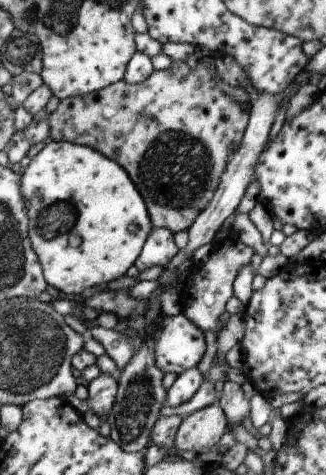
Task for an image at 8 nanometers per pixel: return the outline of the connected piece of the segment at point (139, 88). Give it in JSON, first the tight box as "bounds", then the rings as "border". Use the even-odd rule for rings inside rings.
{"bounds":[49,60,249,233],"border":[[[185,60],[172,61],[171,65],[162,70],[154,70],[153,74],[142,83],[131,85],[127,81],[119,81],[115,84],[106,86],[105,89],[98,90],[97,93],[89,93],[82,97],[69,97],[62,99],[58,108],[49,115],[51,125],[51,138],[57,141],[71,141],[79,145],[87,145],[101,151],[109,158],[115,159],[134,179],[138,189],[142,191],[146,202],[149,204],[150,215],[154,228],[161,227],[169,229],[172,233],[186,231],[193,224],[195,217],[198,216],[207,205],[210,204],[211,197],[214,196],[215,189],[218,188],[220,176],[223,174],[228,155],[233,154],[237,148],[235,145],[242,138],[247,121],[249,104],[240,104],[231,99],[229,95],[223,93],[215,82],[218,80],[218,74],[214,67],[198,61],[195,68],[190,68]]]}

